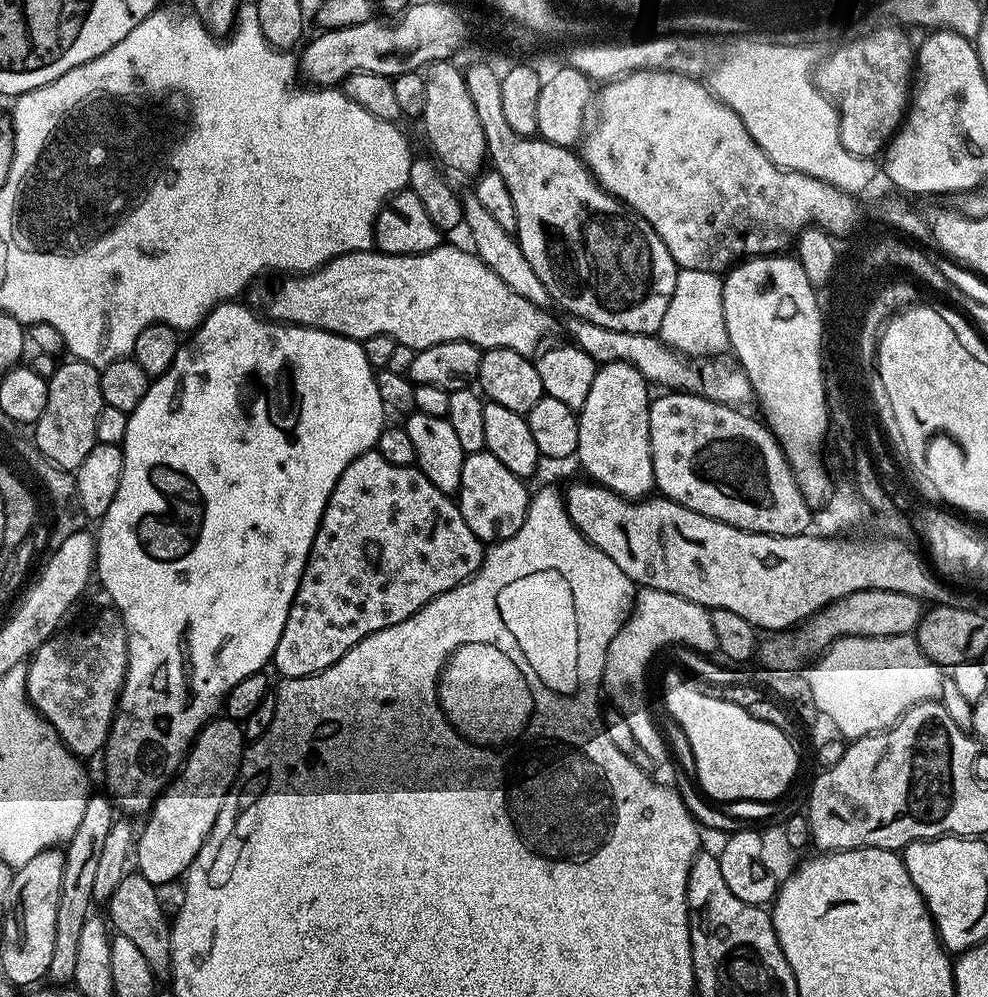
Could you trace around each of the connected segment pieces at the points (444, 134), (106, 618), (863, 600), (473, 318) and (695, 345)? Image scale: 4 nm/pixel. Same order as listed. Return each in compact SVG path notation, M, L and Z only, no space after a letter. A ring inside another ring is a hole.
M451 59L436 60L423 69L426 82L426 106L422 117L424 136L432 147L431 155L445 169L453 168L464 176L475 177L485 167L483 164L486 164L488 160L486 134L482 134L482 121L478 119L478 113L474 111L474 101L470 98L470 90L466 90L461 65L452 63L456 62Z
M115 610L107 611L100 612L97 616L92 616L89 620L84 620L81 624L74 625L73 628L65 627L63 630L57 631L56 635L51 636L37 652L32 653L26 664L28 669L26 674L26 694L28 695L28 700L32 707L40 713L40 717L51 726L53 733L55 733L58 739L67 746L68 751L77 758L92 756L95 752L97 755L108 741L108 735L112 729L112 720L116 717L116 703L120 700L120 691L124 685L126 670L128 669L128 635L124 629L124 620L120 617L119 612Z
M862 590L817 612L799 629L800 644L808 652L823 653L833 642L843 636L907 636L915 633L922 621L921 601L910 594L890 590Z
M444 242L441 243L440 247L417 256L388 256L385 252L379 250L347 252L338 258L334 258L329 264L323 264L315 272L292 274L281 279L284 281L268 296L269 313L267 312L267 315L273 321L282 324L297 324L299 328L321 328L323 332L333 332L339 336L348 336L351 340L361 342L369 340L371 336L388 336L395 340L397 344L405 344L419 350L430 346L438 346L438 342L465 340L476 345L481 350L505 348L506 350L514 350L518 354L529 358L535 357L545 343L543 340L552 332L551 311L534 306L534 302L526 302L526 298L522 298L522 294L514 294L514 290L510 290L510 286L506 286L506 282L502 282L502 278L498 278L498 274L494 274L494 270L490 270L490 266L486 266L480 261L480 257L476 255L475 251L465 248L455 248L454 245Z
M681 268L676 274L674 294L658 333L667 348L688 358L716 358L729 351L726 318L722 306L724 281L715 272Z

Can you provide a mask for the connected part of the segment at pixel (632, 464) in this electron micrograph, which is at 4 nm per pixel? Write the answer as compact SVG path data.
M630 362L602 364L596 369L586 402L578 410L575 459L584 467L588 475L585 477L630 500L647 497L656 483L650 450L648 391L648 381Z

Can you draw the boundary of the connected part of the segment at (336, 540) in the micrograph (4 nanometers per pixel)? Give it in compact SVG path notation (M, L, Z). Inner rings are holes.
M373 450L364 452L338 478L320 519L298 590L270 661L285 680L306 678L334 666L362 638L410 618L438 594L470 579L482 566L485 545L466 526L460 505L438 490L420 469L395 465Z

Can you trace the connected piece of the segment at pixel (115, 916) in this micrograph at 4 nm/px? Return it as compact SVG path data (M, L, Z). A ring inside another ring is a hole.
M140 873L124 878L106 905L106 918L109 925L119 935L134 942L134 946L145 955L151 972L158 980L167 979L171 975L172 967L171 923L169 917L166 918L165 915L167 913L157 885L147 882Z

